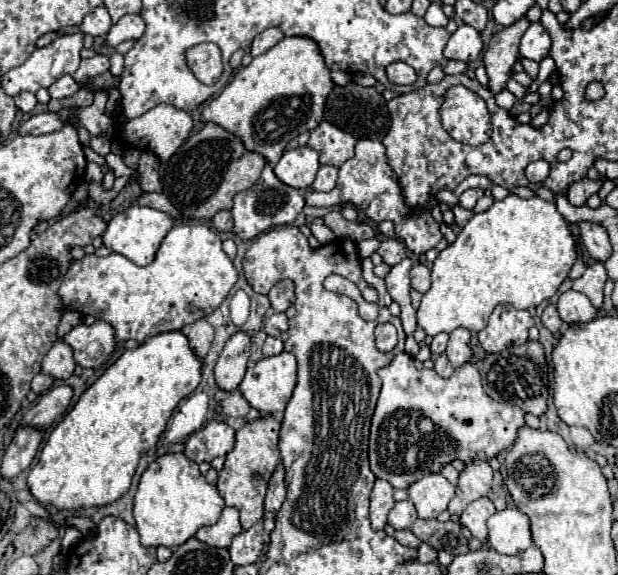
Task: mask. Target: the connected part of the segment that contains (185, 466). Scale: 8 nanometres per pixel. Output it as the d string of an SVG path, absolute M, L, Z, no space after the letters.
M177 452L163 454L145 468L135 494L133 518L143 546L177 548L187 542L199 528L215 524L223 508L225 504L217 492L217 486L205 480L197 462L189 460L183 452Z

